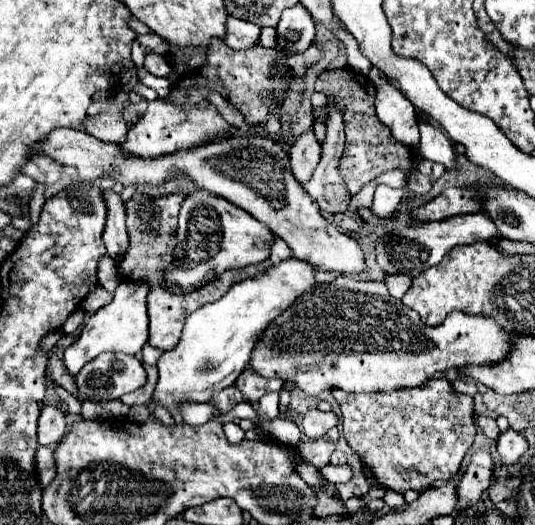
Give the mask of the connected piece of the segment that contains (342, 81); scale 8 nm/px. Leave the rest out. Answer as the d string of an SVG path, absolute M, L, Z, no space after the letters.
M348 68L326 70L326 72L320 74L320 78L316 82L316 92L322 92L328 100L336 102L336 106L344 114L346 146L344 146L344 154L340 158L338 168L340 168L340 176L344 178L352 196L356 196L366 182L378 178L386 170L400 168L400 170L408 172L412 168L416 154L406 144L398 142L392 136L390 128L386 128L378 120L376 112L374 112L376 88L366 76L360 76L360 74L356 74L354 70L348 70Z

